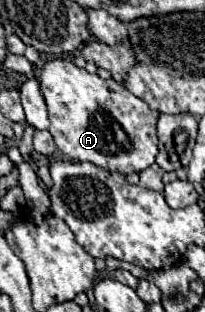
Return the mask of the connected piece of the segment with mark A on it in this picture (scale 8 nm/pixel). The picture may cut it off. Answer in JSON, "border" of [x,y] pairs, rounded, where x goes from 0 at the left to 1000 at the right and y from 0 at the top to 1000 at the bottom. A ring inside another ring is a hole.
{"border":[[[312,186],[234,192],[185,224],[185,256],[244,372],[234,423],[283,481],[341,513],[449,519],[595,558],[693,551],[751,526],[771,494],[771,359],[732,353],[702,321],[624,295],[605,269],[546,250],[498,256],[478,237],[439,237]]]}

